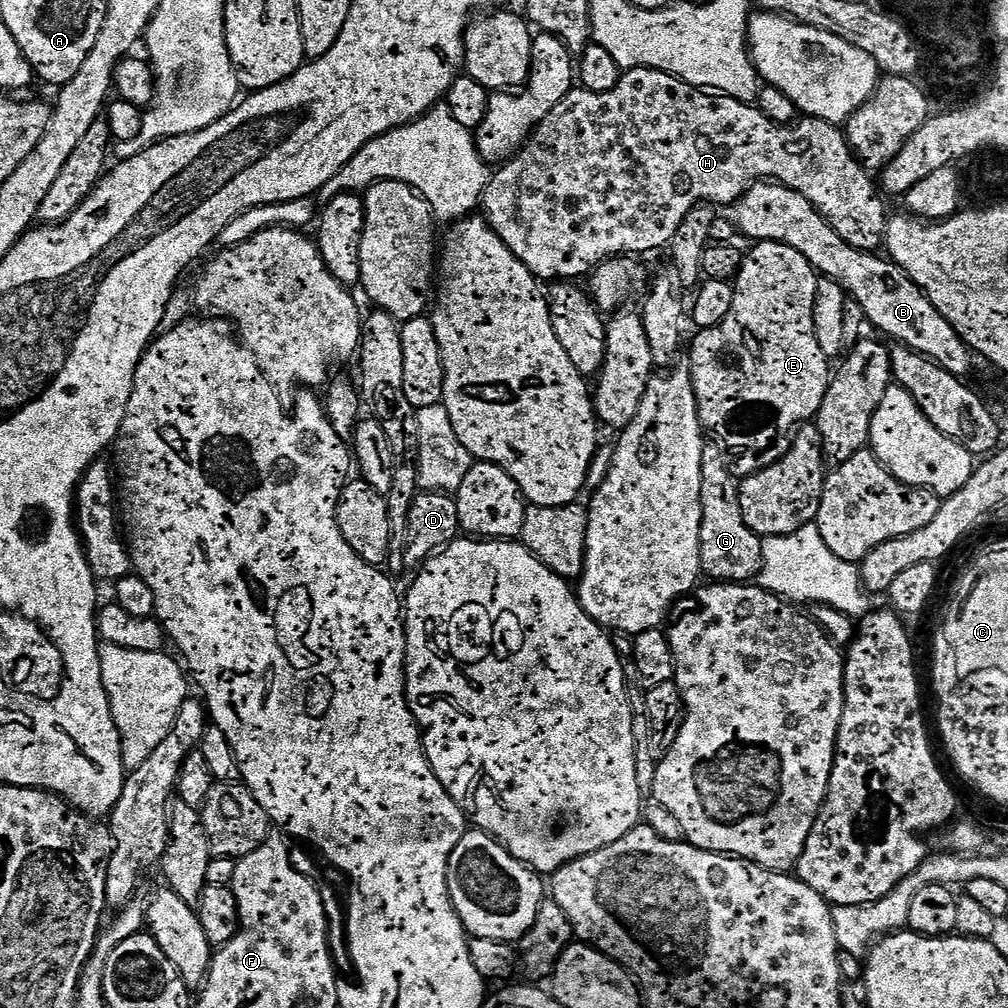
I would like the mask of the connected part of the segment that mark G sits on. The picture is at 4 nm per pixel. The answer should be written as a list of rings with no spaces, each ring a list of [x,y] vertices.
[[[716,442],[705,443],[702,454],[702,530],[700,531],[700,570],[709,581],[725,584],[747,584],[755,581],[762,570],[763,539],[746,526],[742,518],[740,505],[740,486],[737,477],[732,477],[728,464],[724,461],[725,453]]]

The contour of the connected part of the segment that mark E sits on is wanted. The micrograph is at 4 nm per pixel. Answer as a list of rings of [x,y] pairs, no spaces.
[[[762,240],[751,247],[740,261],[730,314],[726,314],[718,326],[699,329],[692,340],[690,371],[700,426],[705,433],[712,435],[713,432],[717,436],[713,437],[725,449],[748,444],[751,440],[756,444],[776,440],[780,432],[791,433],[797,426],[811,421],[822,406],[822,398],[826,398],[830,379],[830,357],[822,354],[822,346],[818,346],[818,338],[814,338],[816,269],[794,250],[794,246]]]

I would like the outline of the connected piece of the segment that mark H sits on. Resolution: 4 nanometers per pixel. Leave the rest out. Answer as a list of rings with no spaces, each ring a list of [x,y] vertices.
[[[630,68],[621,75],[618,86],[614,86],[614,90],[606,90],[606,94],[594,94],[585,88],[573,87],[572,91],[566,94],[566,98],[562,98],[562,102],[558,102],[558,106],[554,106],[554,110],[550,110],[550,114],[546,114],[543,122],[533,130],[528,143],[515,156],[499,165],[491,173],[482,197],[482,216],[492,227],[494,234],[498,234],[502,242],[506,242],[514,258],[521,260],[526,270],[535,274],[537,280],[576,282],[579,281],[579,276],[587,277],[597,266],[606,263],[607,260],[614,260],[617,256],[652,252],[655,248],[667,249],[671,245],[674,234],[678,231],[678,226],[697,204],[732,206],[743,196],[750,185],[757,182],[775,182],[802,194],[802,198],[806,198],[806,202],[810,202],[810,206],[814,206],[814,210],[822,214],[822,218],[835,230],[838,238],[850,242],[850,246],[854,246],[860,252],[879,253],[886,244],[890,212],[884,209],[883,198],[885,197],[877,181],[875,184],[868,176],[871,176],[869,169],[865,168],[852,153],[852,147],[848,145],[848,138],[843,127],[825,120],[811,118],[797,119],[795,124],[775,124],[752,104],[744,104],[741,100],[735,100],[723,94],[709,94],[703,88],[695,88],[693,84],[687,84],[685,80],[679,80],[676,76],[653,68]]]

